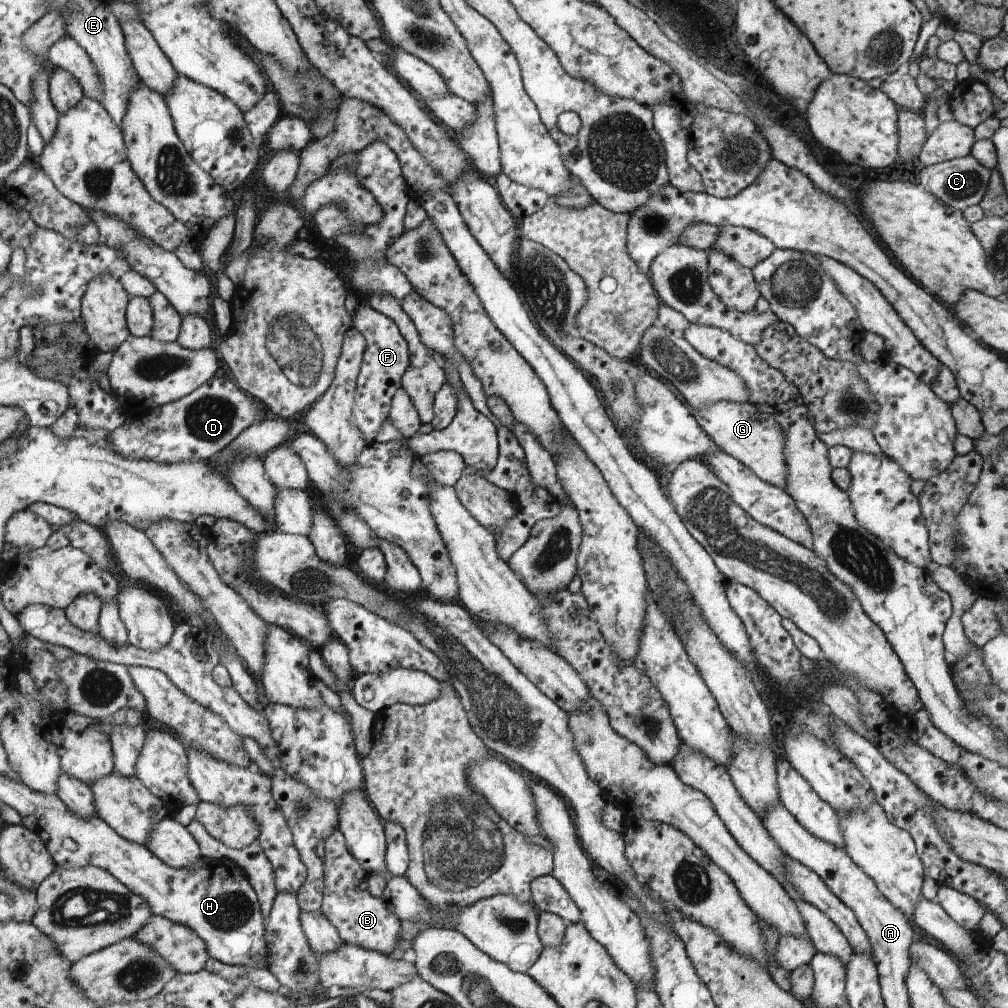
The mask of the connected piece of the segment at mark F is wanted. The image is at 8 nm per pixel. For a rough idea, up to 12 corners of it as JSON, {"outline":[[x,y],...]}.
{"outline":[[355,310],[367,341],[353,415],[368,444],[409,365],[398,325]]}

